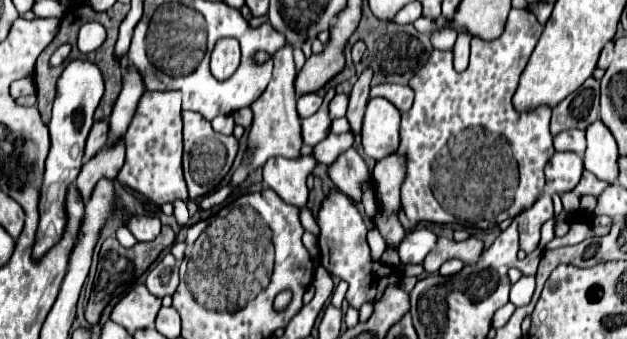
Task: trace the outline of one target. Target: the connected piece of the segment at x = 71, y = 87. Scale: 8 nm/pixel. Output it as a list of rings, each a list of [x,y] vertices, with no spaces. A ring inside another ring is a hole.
[[[72,60],[66,64],[58,78],[58,96],[54,100],[52,108],[52,120],[50,120],[50,138],[52,148],[46,160],[46,174],[44,174],[44,188],[40,192],[40,226],[36,234],[36,246],[34,246],[34,258],[40,258],[46,248],[56,244],[60,236],[64,234],[66,216],[62,210],[64,196],[68,186],[76,180],[80,168],[82,168],[82,156],[84,156],[84,144],[88,138],[88,132],[92,128],[92,116],[94,110],[104,94],[104,80],[102,72],[96,64],[88,60]],[[52,202],[60,202],[60,210],[52,210]]]

